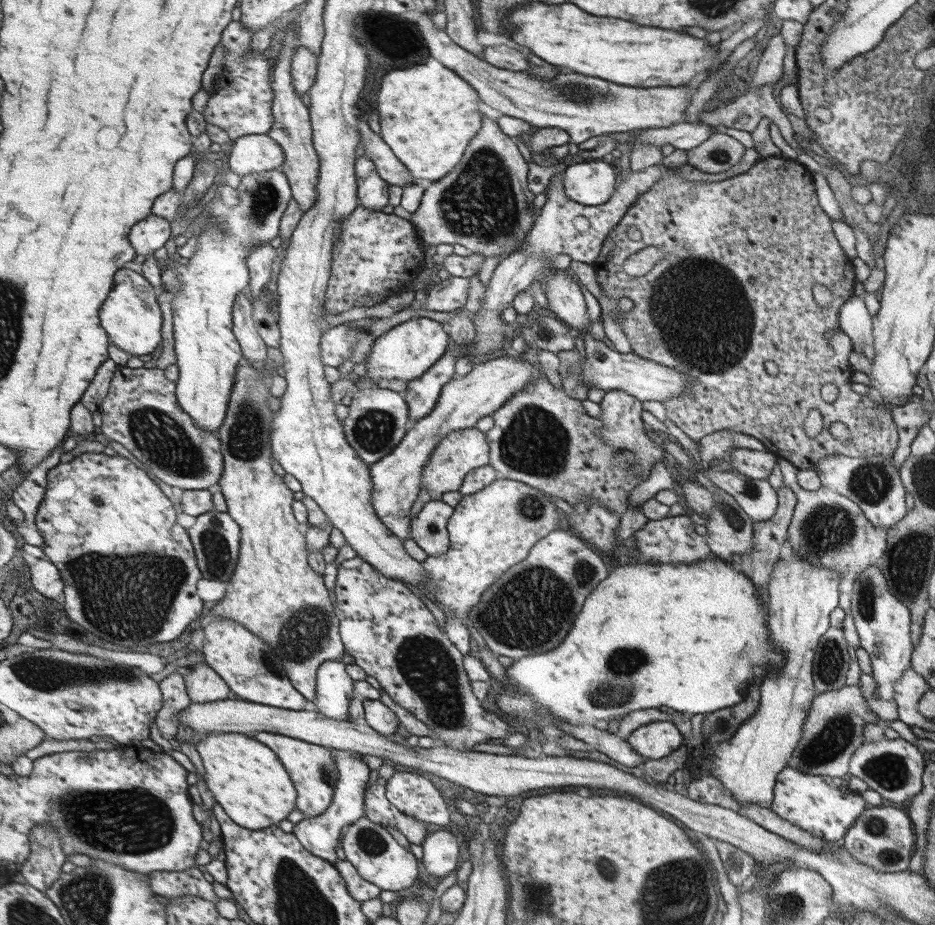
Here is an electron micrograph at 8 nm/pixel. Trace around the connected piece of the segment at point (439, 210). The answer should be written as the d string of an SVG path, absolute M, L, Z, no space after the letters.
M483 115L483 128L472 138L454 170L444 179L426 184L419 208L411 218L418 228L418 236L426 243L427 248L438 244L462 244L474 253L484 254L486 258L507 256L517 251L536 222L536 215L528 212L532 208L534 194L526 188L526 174L528 164L518 152L514 140L502 132L499 124Z

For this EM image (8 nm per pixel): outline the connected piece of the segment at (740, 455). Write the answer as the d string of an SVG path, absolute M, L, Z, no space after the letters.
M734 448L728 456L732 467L752 479L766 479L771 476L778 456L770 449L752 450L749 448Z

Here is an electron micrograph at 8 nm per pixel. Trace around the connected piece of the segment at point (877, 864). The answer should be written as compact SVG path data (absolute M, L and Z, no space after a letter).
M898 807L866 809L844 835L844 847L856 860L880 872L902 872L910 866L915 834L909 815Z

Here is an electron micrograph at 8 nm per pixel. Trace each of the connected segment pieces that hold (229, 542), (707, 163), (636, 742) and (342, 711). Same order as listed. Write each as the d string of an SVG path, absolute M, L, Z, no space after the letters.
M218 509L197 517L196 524L189 529L195 547L197 548L199 563L205 578L228 583L237 574L241 563L241 550L243 543L242 525L229 513Z
M713 134L697 148L686 152L687 164L706 173L721 173L736 166L746 149L728 134Z
M657 720L633 730L627 740L642 757L660 760L681 748L684 737L672 721Z
M341 660L325 662L318 672L318 711L332 718L350 721L351 707L356 695L356 680Z

